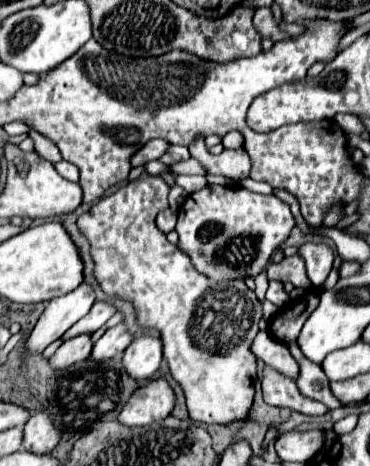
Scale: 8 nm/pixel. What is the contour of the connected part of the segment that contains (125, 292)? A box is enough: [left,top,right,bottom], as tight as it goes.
[77,172,263,424]

